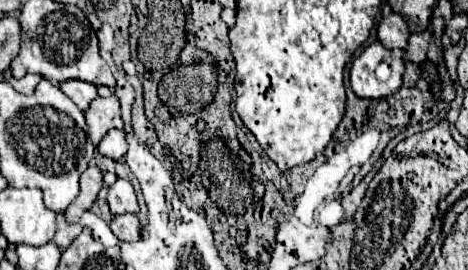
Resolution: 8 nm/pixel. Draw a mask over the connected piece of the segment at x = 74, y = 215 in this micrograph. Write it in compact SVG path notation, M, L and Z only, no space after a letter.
M89 166L81 174L81 192L79 192L79 196L65 210L65 218L67 218L69 224L79 222L81 214L87 212L93 206L93 202L97 200L97 194L99 194L101 188L103 188L103 170L99 166Z

